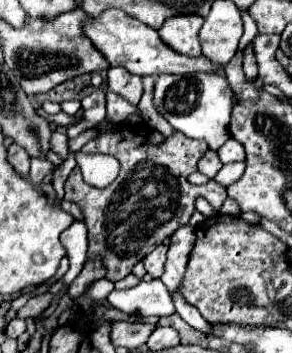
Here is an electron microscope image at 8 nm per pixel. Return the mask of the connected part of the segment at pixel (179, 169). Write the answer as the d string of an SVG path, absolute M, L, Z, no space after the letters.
M121 123L113 131L101 131L93 141L83 145L83 153L107 153L113 155L121 169L117 179L103 189L87 185L75 167L65 181L65 199L77 203L85 215L89 231L89 257L103 255L107 267L107 279L119 281L127 277L133 265L149 255L157 245L165 243L177 227L187 225L193 211L195 199L205 197L216 211L227 198L226 188L211 179L201 187L191 185L187 177L197 171L197 163L207 151L207 143L201 139L189 139L179 131L163 137L161 145L149 141L149 127L137 127Z

